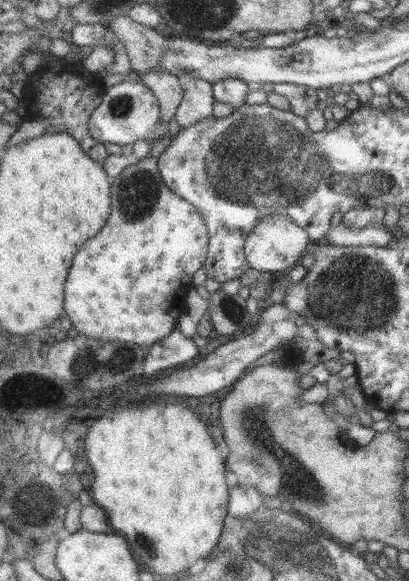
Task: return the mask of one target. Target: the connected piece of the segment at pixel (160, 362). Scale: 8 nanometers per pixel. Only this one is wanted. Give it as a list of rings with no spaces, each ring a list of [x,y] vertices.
[[[176,328],[162,340],[148,346],[140,365],[144,379],[151,379],[158,373],[188,363],[196,357],[197,347],[191,339],[186,339]]]

